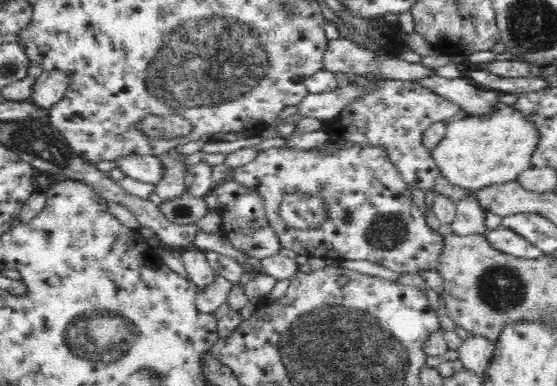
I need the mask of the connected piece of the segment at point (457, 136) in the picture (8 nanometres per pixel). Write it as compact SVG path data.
M506 106L493 113L479 117L465 117L447 124L442 140L431 150L432 158L438 165L439 173L454 186L477 191L490 185L516 180L521 172L531 167L531 156L536 146L536 129L522 114Z

